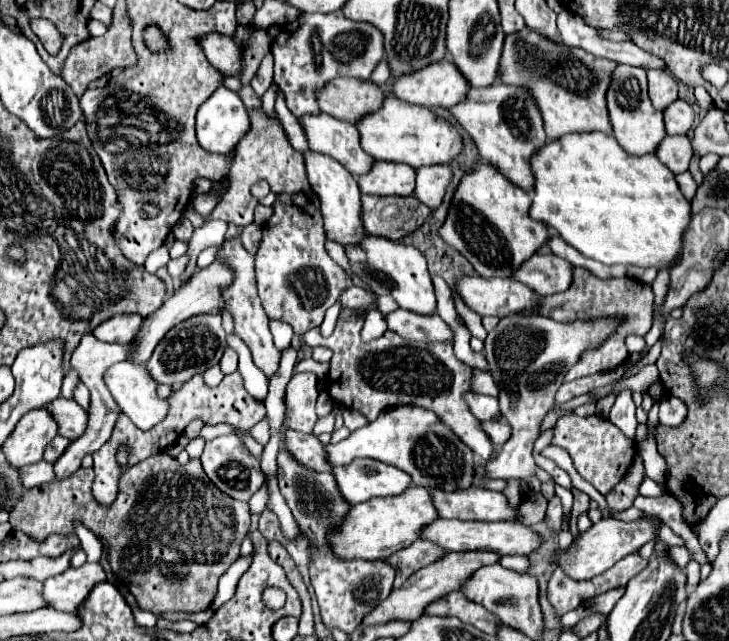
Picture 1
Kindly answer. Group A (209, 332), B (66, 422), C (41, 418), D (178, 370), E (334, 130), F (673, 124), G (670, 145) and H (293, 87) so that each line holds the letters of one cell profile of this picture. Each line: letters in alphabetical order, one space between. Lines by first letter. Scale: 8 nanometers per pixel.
A D
B
C
E
F
G
H

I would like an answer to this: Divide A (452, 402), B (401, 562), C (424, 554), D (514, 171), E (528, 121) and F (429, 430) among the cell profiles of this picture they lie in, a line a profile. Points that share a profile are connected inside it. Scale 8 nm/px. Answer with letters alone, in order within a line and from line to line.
A
B C
D E
F

